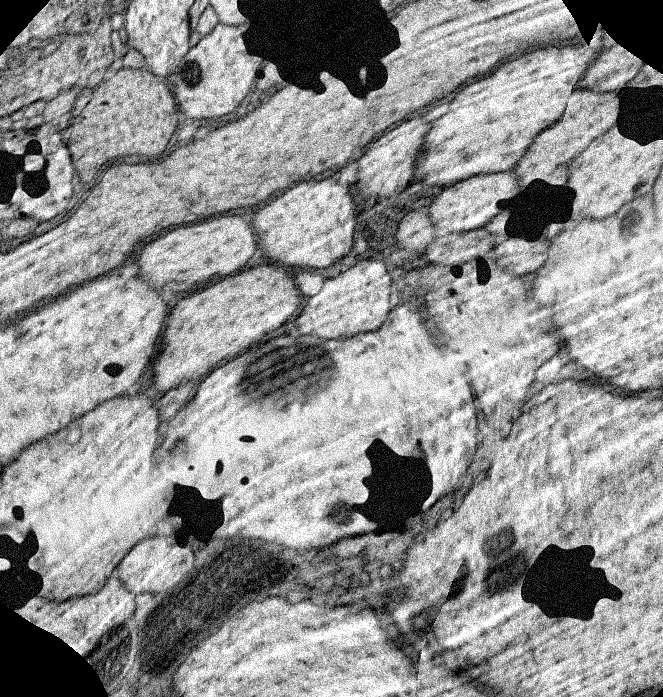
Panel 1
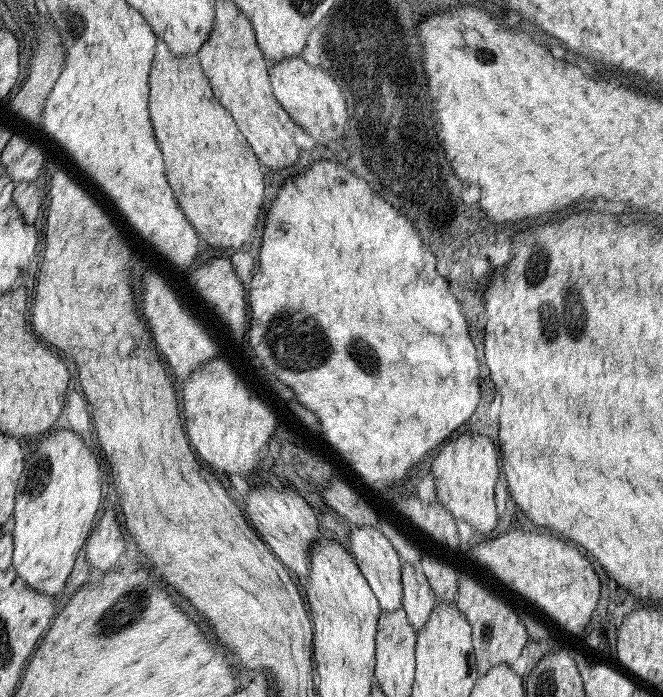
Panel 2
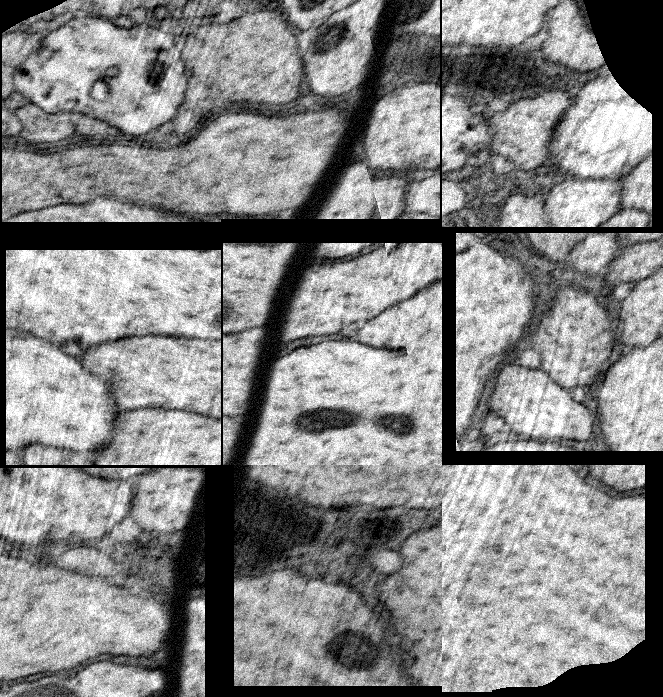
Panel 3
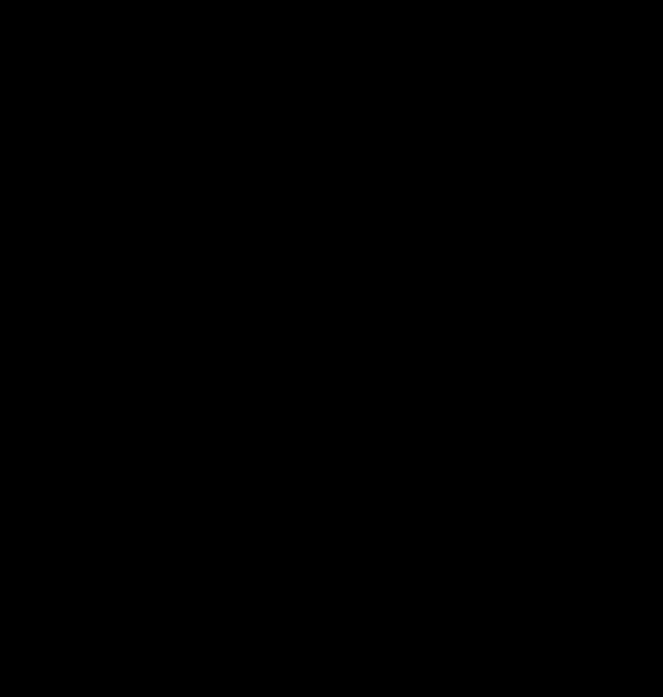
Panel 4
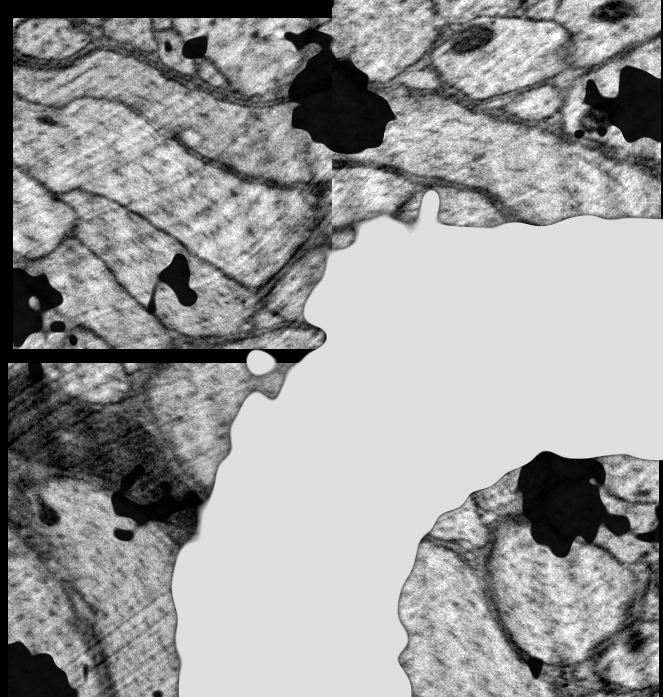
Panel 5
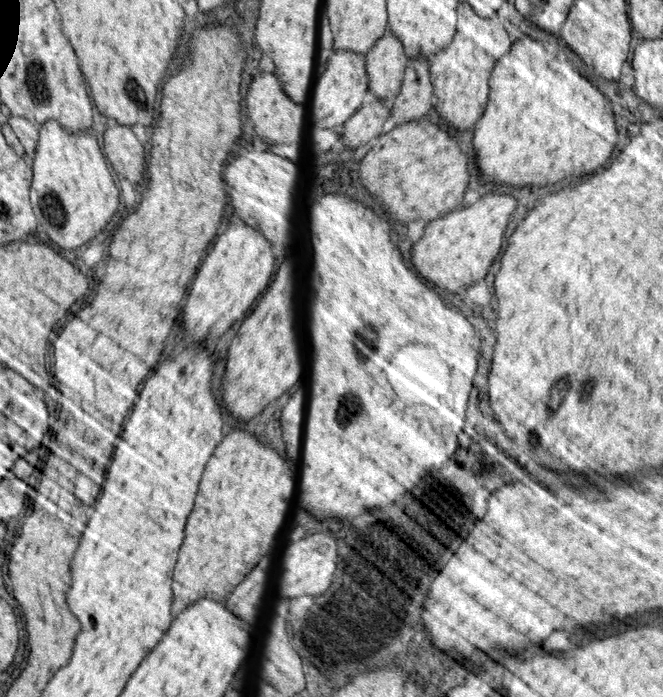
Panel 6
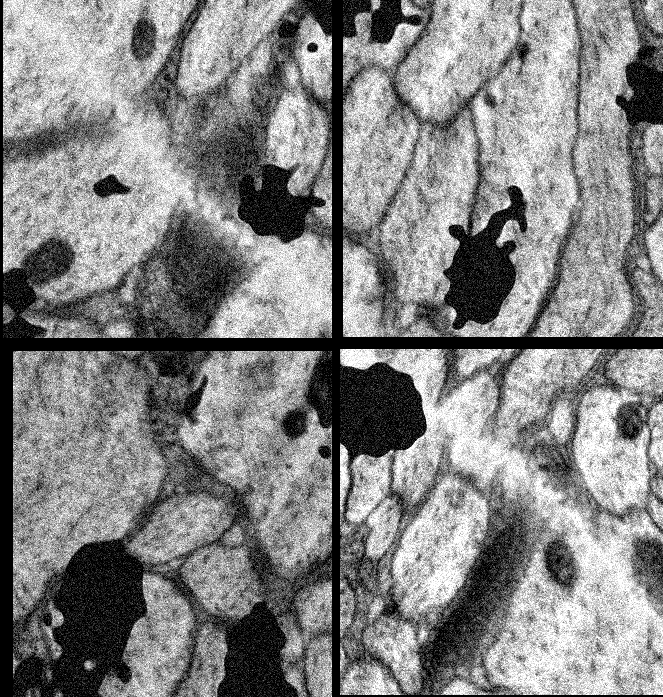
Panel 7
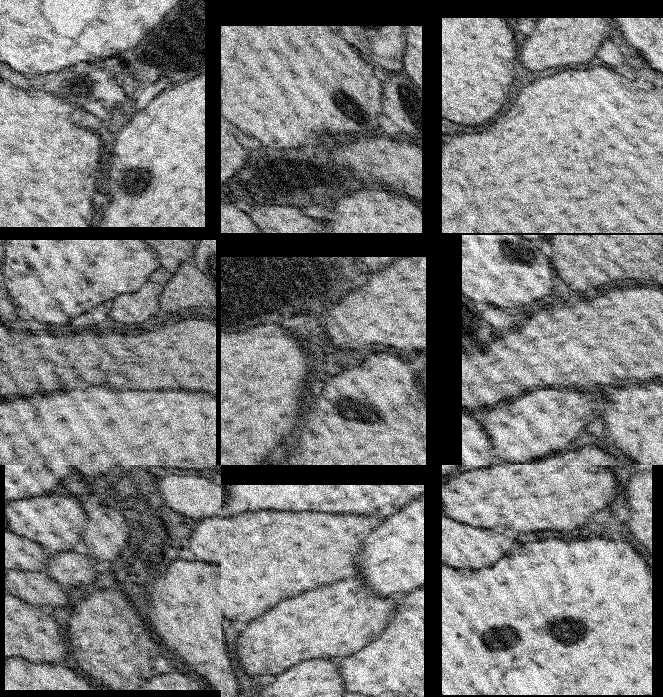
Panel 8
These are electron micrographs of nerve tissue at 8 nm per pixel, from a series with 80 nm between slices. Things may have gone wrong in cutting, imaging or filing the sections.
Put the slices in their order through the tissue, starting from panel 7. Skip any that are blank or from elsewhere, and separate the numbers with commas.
7, 3, 8, 6, 5, 2, 1

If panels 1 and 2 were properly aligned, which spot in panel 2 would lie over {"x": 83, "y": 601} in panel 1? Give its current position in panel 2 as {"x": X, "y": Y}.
{"x": 249, "y": 6}

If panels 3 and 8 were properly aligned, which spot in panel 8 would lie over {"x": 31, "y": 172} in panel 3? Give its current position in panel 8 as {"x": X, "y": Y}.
{"x": 158, "y": 353}

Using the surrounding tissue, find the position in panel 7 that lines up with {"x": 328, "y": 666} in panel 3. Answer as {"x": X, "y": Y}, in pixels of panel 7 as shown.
{"x": 52, "y": 228}

